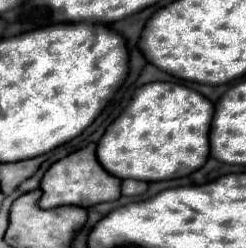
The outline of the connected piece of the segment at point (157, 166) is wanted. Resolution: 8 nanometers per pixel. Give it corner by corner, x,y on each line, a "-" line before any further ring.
177,82
141,86
123,114
107,128
97,144
99,162
117,178
147,176
145,182
183,178
199,170
209,158
209,130
215,106
203,94

